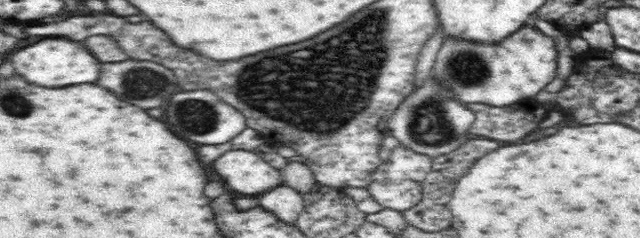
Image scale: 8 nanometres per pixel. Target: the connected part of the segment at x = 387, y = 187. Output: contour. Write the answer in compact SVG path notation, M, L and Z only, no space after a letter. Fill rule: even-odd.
M399 144L391 149L390 156L383 160L380 166L371 172L372 184L368 188L369 194L375 202L378 202L383 209L390 208L399 212L408 211L421 200L421 181L429 174L432 168L432 158L426 155L411 151L410 148Z

